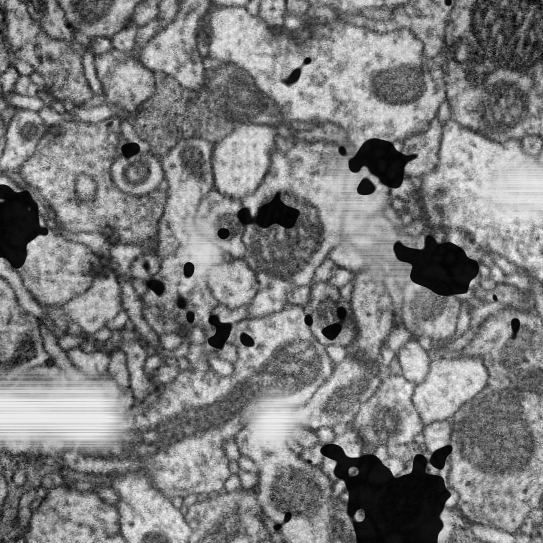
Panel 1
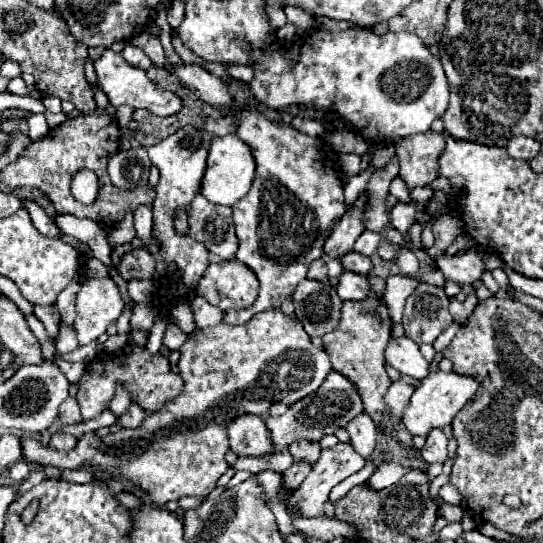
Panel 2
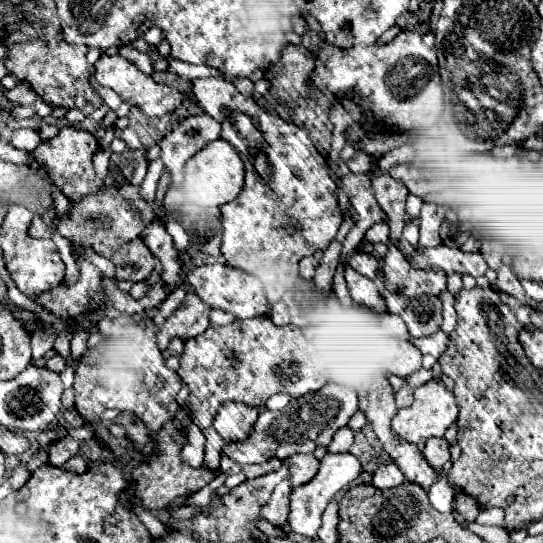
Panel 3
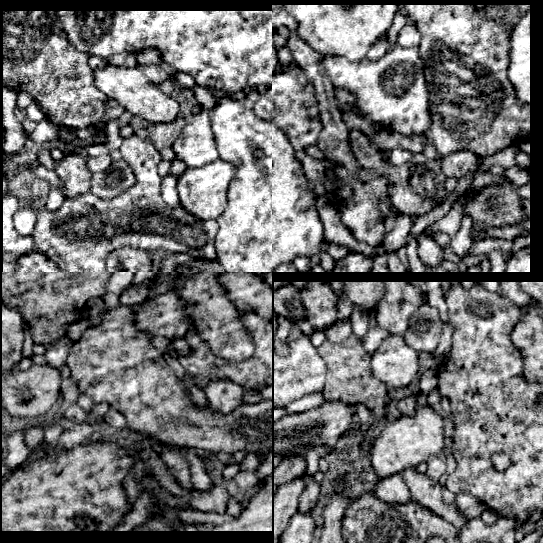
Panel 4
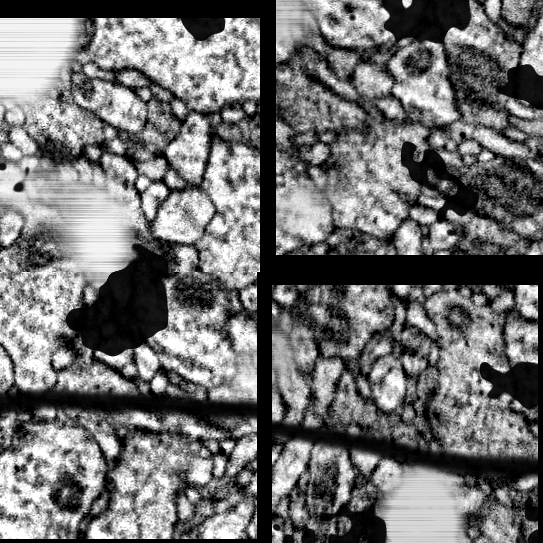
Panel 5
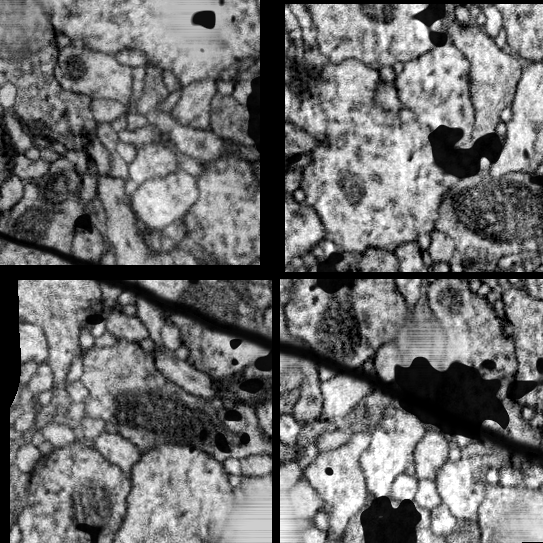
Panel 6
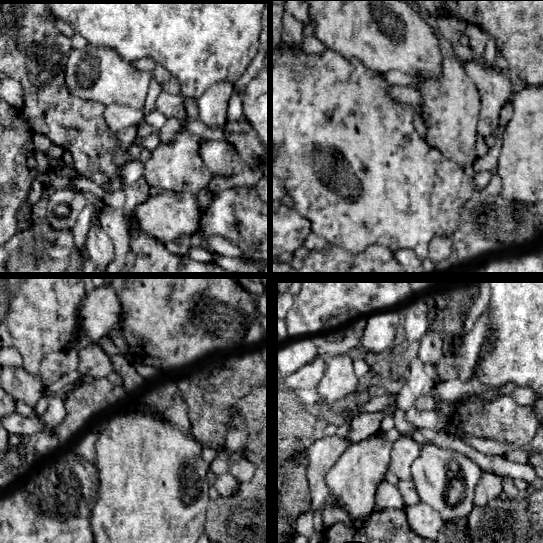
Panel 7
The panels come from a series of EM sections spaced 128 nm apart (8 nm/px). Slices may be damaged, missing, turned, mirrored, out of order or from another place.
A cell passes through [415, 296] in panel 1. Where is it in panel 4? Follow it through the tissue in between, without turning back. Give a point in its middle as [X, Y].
[425, 330]

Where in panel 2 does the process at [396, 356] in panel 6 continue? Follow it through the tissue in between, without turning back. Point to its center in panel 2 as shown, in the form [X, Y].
[402, 354]

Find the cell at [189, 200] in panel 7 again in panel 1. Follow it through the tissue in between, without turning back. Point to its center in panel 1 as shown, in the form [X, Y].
[240, 163]

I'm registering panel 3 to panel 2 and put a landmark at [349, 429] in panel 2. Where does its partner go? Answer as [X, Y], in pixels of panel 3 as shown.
[349, 429]

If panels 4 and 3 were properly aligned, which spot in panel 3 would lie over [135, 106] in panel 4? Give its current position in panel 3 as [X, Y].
[132, 96]

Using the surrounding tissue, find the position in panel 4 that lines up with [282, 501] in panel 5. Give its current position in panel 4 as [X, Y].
[289, 516]

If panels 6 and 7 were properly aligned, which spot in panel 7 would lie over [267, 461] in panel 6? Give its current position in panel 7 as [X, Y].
[242, 456]

